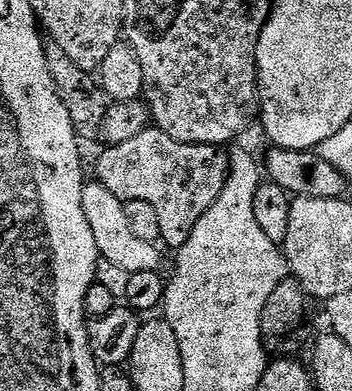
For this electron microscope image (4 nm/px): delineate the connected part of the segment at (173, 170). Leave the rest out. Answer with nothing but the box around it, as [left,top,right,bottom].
[96,126,230,250]

